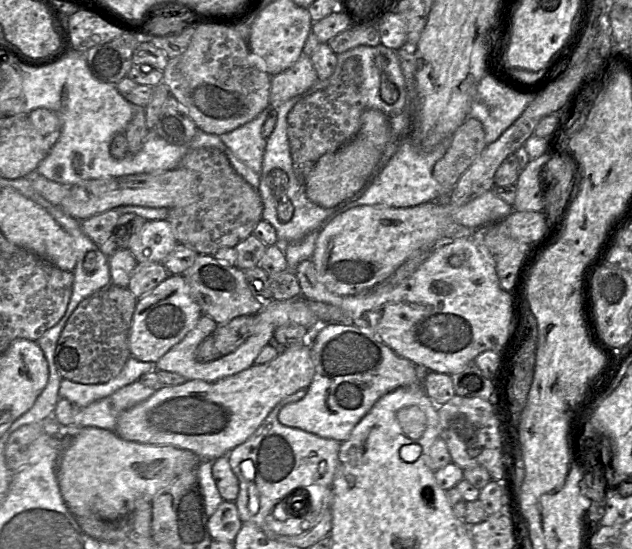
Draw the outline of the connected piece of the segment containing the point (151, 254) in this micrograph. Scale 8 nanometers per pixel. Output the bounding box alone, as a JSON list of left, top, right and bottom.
[128,220,178,263]

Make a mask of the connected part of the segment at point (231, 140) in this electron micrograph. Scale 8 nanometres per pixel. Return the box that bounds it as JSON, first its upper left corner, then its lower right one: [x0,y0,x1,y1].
[222,106,270,174]

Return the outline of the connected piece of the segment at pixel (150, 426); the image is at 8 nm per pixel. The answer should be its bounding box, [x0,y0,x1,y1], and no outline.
[114,342,315,460]

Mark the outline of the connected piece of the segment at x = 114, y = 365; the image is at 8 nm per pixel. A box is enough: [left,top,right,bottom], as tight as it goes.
[54,288,129,384]

